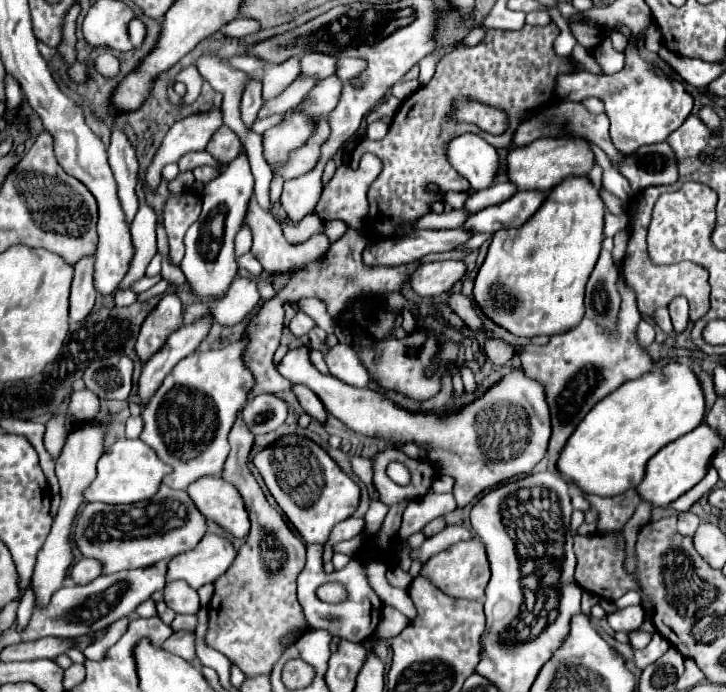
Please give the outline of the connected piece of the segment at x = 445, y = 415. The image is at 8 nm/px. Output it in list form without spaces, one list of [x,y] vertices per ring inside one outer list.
[[[306,346],[288,350],[278,372],[292,384],[310,388],[322,400],[326,410],[356,434],[388,440],[394,448],[402,448],[408,442],[420,446],[426,452],[426,460],[434,464],[440,474],[454,478],[454,498],[460,508],[472,502],[482,490],[506,478],[530,474],[548,450],[552,430],[544,386],[526,378],[520,368],[506,374],[480,398],[456,412],[412,412],[398,406],[380,390],[360,390],[330,374],[320,374],[312,366]]]

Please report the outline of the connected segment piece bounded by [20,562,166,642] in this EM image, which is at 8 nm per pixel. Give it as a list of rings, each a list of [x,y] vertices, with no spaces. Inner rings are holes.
[[[158,562],[148,568],[124,570],[110,576],[98,576],[94,582],[84,586],[74,586],[72,580],[70,584],[66,581],[60,590],[52,594],[48,606],[34,606],[30,622],[20,632],[20,638],[24,642],[34,642],[46,636],[78,638],[90,632],[100,632],[108,628],[112,622],[120,620],[122,616],[132,614],[138,608],[138,604],[142,604],[152,596],[152,592],[162,590],[164,576],[166,576],[166,562]],[[108,588],[112,588],[112,594],[106,594]]]

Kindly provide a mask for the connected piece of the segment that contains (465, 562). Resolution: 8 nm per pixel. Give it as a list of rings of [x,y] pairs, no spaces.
[[[474,538],[468,542],[458,542],[450,546],[448,550],[442,550],[434,554],[428,562],[422,564],[420,576],[428,578],[436,588],[440,588],[444,594],[450,594],[452,598],[468,598],[468,600],[482,600],[484,588],[490,580],[490,568],[484,544]]]

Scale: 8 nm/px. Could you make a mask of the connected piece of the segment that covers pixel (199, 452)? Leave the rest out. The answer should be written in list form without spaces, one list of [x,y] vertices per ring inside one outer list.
[[[242,334],[240,340],[218,348],[218,350],[196,350],[194,354],[186,356],[182,362],[174,366],[174,370],[164,378],[162,386],[154,392],[152,400],[146,402],[142,410],[142,422],[144,430],[140,434],[140,440],[146,442],[150,448],[156,450],[158,458],[172,466],[172,472],[168,474],[162,484],[174,488],[174,490],[186,490],[194,480],[204,476],[220,476],[224,460],[228,456],[228,432],[232,428],[232,422],[236,422],[238,408],[242,408],[248,402],[248,396],[254,386],[254,374],[244,362],[244,350],[248,346],[248,334]]]

